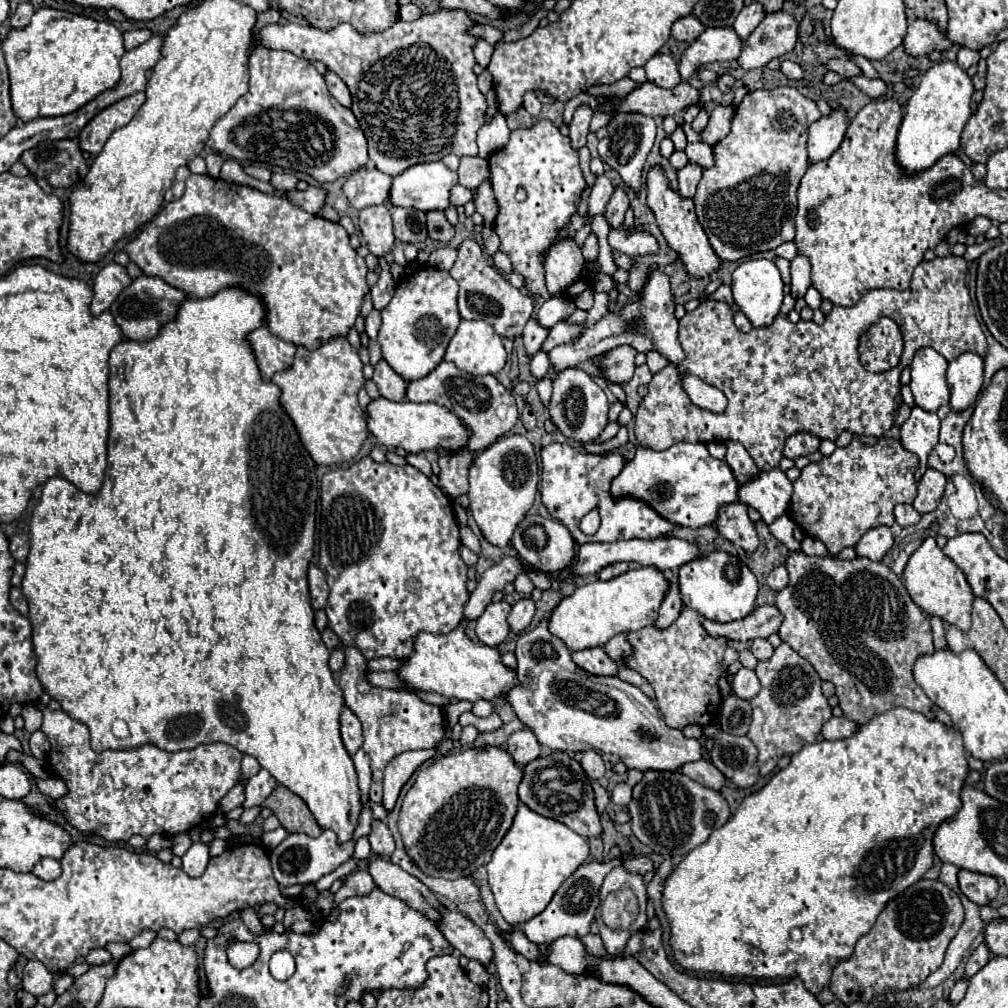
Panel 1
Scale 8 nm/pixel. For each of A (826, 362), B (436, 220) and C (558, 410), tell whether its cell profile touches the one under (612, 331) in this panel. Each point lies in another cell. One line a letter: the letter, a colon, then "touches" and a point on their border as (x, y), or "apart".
A: touches (680, 345)
B: apart
C: touches (567, 367)

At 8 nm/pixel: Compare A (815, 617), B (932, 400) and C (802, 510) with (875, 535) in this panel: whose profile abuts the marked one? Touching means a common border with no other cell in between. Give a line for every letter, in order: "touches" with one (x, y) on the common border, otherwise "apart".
A: touches (869, 559)
B: apart
C: touches (871, 529)

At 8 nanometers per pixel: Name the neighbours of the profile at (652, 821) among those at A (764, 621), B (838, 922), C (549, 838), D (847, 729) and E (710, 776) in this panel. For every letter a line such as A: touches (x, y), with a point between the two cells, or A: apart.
A: apart
B: touches (711, 833)
C: apart
D: apart
E: touches (698, 782)

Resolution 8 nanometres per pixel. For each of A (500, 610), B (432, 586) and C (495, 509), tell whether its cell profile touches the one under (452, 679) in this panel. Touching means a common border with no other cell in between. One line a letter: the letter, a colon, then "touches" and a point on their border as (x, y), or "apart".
A: touches (489, 645)
B: touches (430, 633)
C: apart

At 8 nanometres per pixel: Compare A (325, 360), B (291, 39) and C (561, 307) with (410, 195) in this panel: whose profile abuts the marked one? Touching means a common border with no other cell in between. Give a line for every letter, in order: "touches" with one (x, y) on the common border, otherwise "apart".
A: apart
B: touches (416, 164)
C: apart

